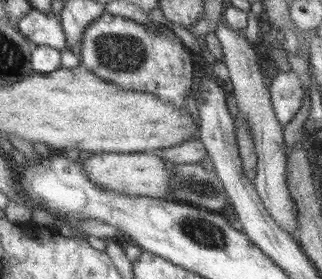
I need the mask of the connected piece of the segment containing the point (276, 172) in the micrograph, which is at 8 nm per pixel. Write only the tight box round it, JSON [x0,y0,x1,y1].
[214,19,297,241]

